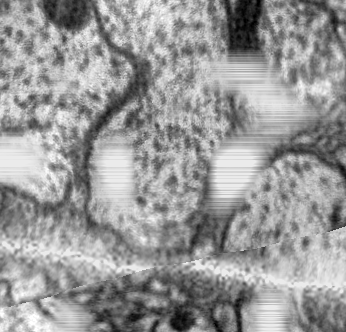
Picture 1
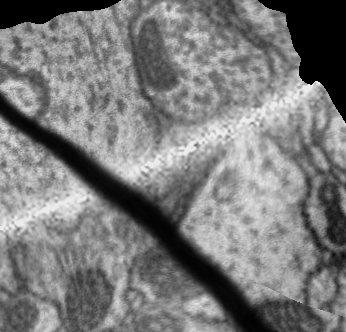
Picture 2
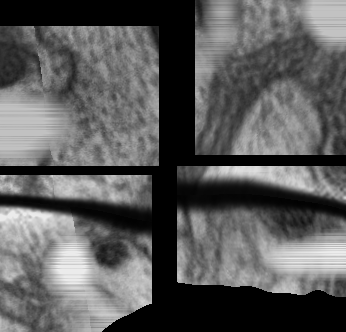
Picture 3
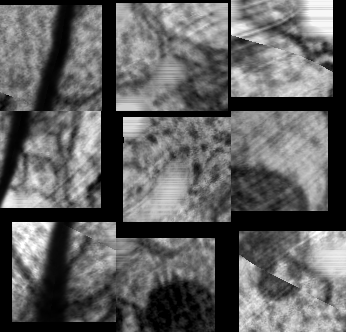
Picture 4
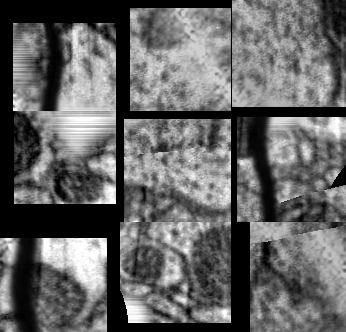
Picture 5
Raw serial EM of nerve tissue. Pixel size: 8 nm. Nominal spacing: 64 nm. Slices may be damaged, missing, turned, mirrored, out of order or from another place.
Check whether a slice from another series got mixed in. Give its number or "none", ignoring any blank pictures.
none

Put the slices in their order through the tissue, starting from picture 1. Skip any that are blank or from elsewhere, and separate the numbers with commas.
1, 3, 2, 5, 4

